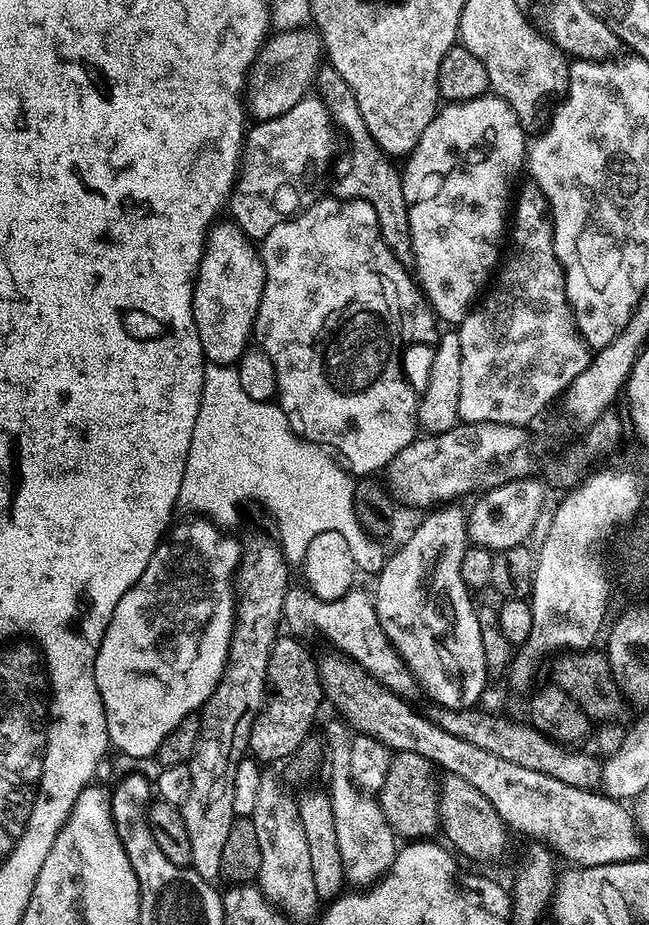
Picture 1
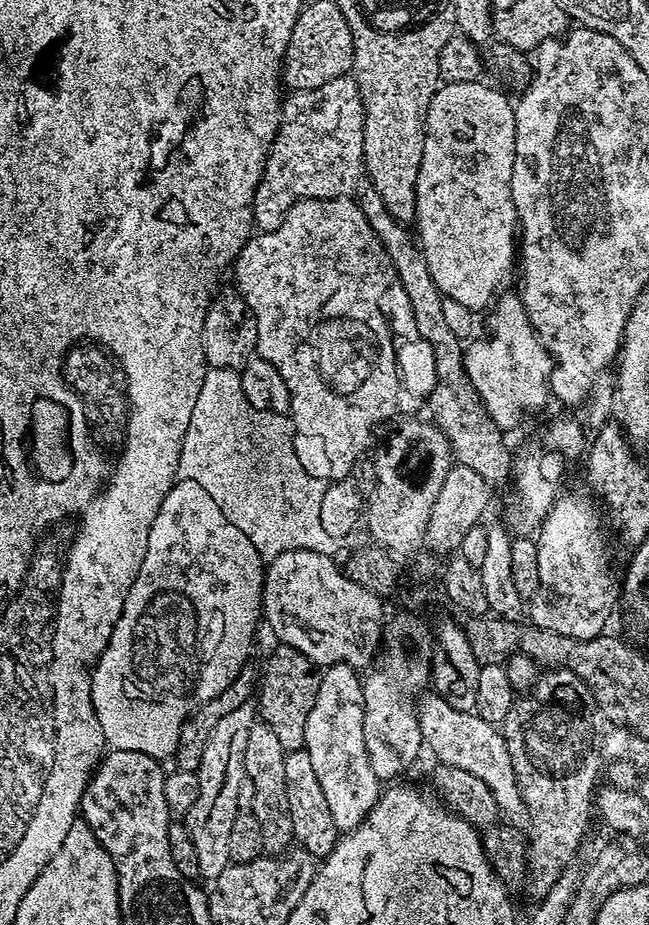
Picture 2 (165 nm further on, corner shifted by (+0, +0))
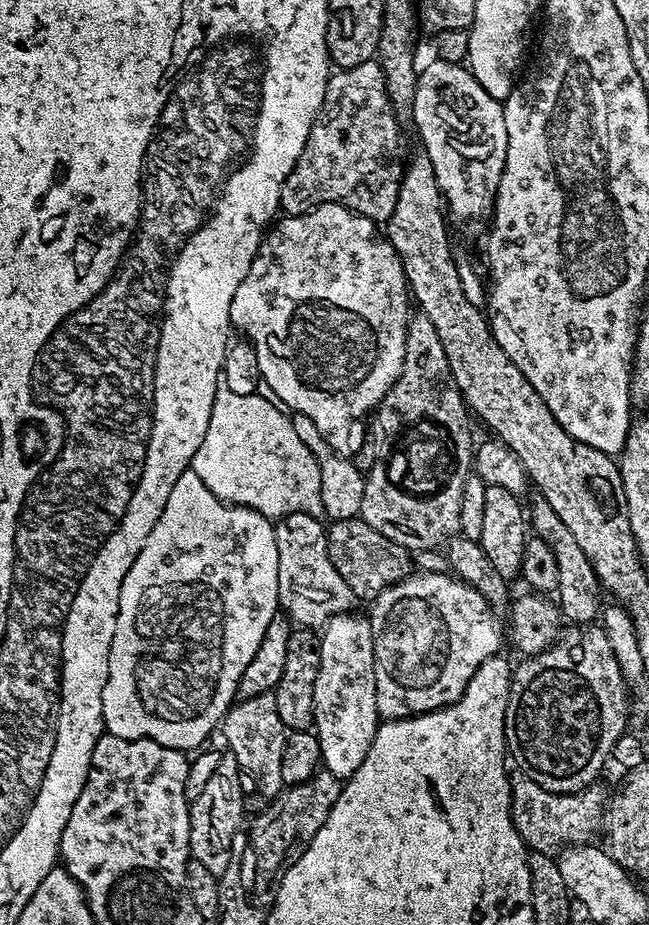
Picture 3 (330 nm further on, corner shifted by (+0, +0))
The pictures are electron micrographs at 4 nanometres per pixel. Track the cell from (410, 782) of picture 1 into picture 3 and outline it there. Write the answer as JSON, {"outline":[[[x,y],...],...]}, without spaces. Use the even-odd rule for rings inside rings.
{"outline":[[[519,770],[511,773],[512,781],[512,821],[533,853],[546,857],[559,853],[569,846],[588,846],[593,843],[596,831],[601,831],[606,820],[606,792],[599,783],[591,784],[582,792],[561,794],[547,792],[526,774]]]}

